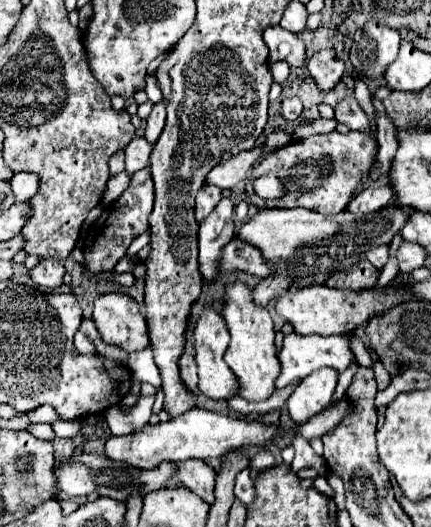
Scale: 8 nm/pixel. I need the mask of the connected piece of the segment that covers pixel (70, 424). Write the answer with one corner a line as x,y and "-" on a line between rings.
74,419
74,421
56,421
52,423
52,429
56,433
56,437
74,437
78,431
80,431
80,419

